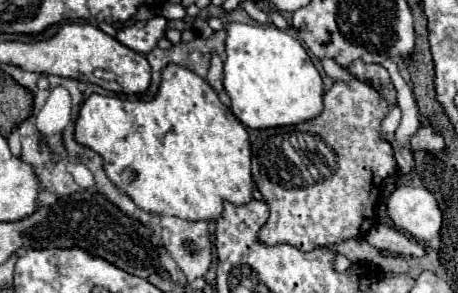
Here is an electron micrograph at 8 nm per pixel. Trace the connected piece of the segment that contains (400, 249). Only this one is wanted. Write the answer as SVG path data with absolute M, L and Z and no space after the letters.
M376 224L366 234L366 242L382 252L390 252L390 254L398 254L398 256L414 256L414 258L426 256L426 250L422 244L406 238L402 232L388 228L384 224Z

